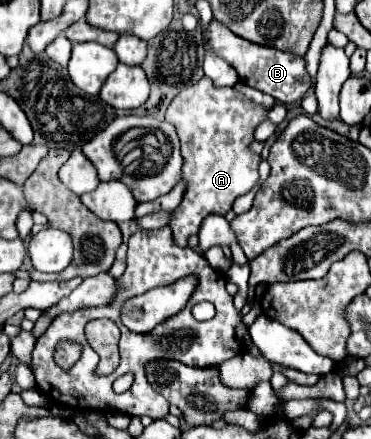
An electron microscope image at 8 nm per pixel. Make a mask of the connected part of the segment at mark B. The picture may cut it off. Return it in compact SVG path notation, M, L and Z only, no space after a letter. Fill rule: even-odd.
M213 19L209 23L209 27L205 29L205 43L217 57L225 59L237 71L239 79L245 85L271 95L277 103L283 103L283 105L297 103L305 97L305 93L309 89L309 75L305 71L305 59L303 57L295 57L291 53L283 53L283 51L277 51L271 47L251 43L247 39L241 39L235 33L231 33L217 19Z

